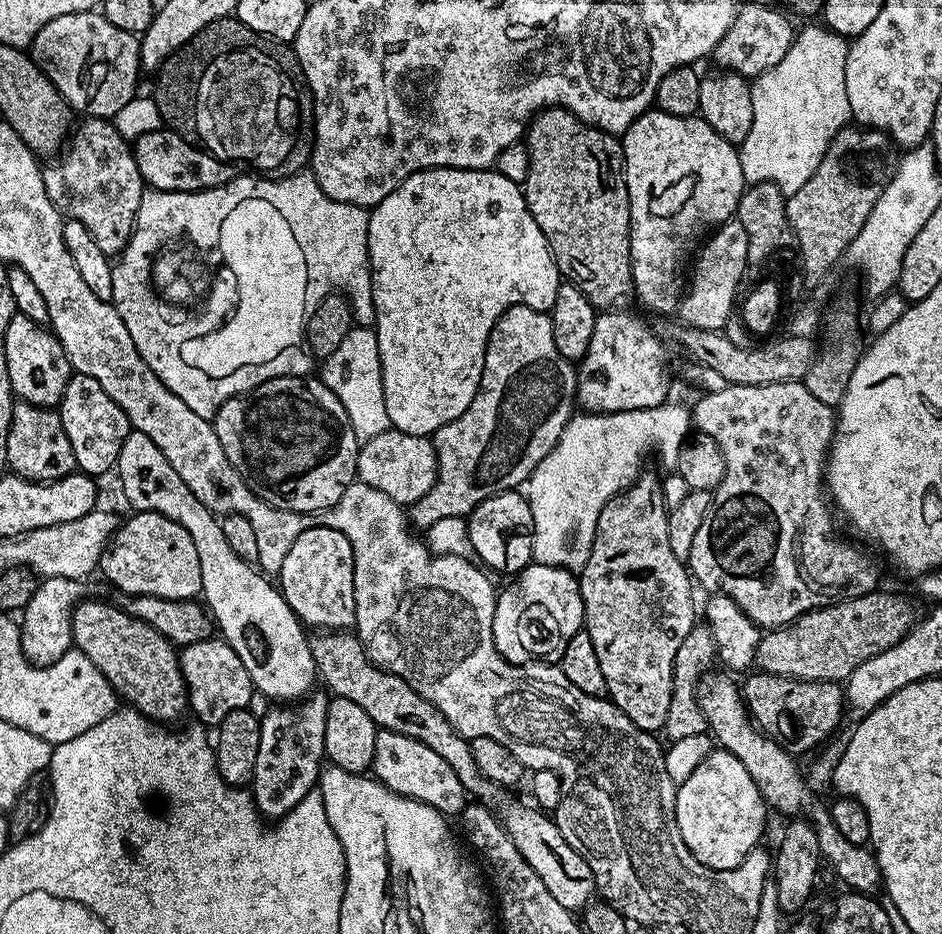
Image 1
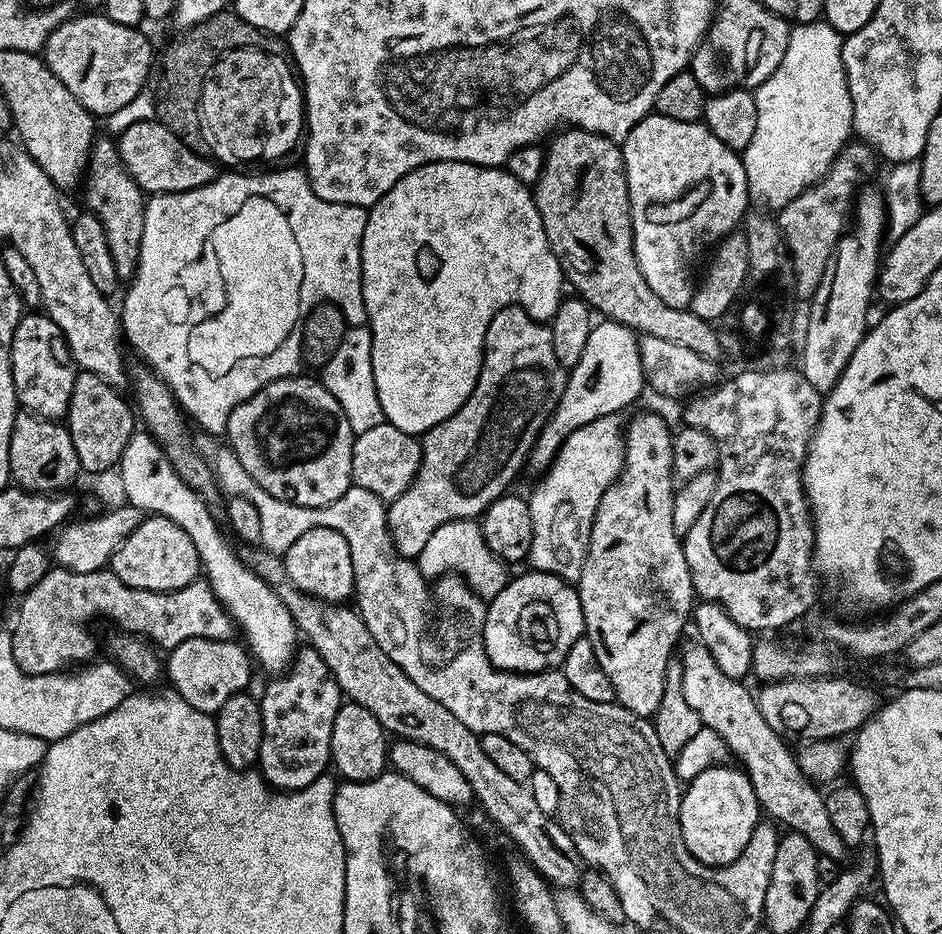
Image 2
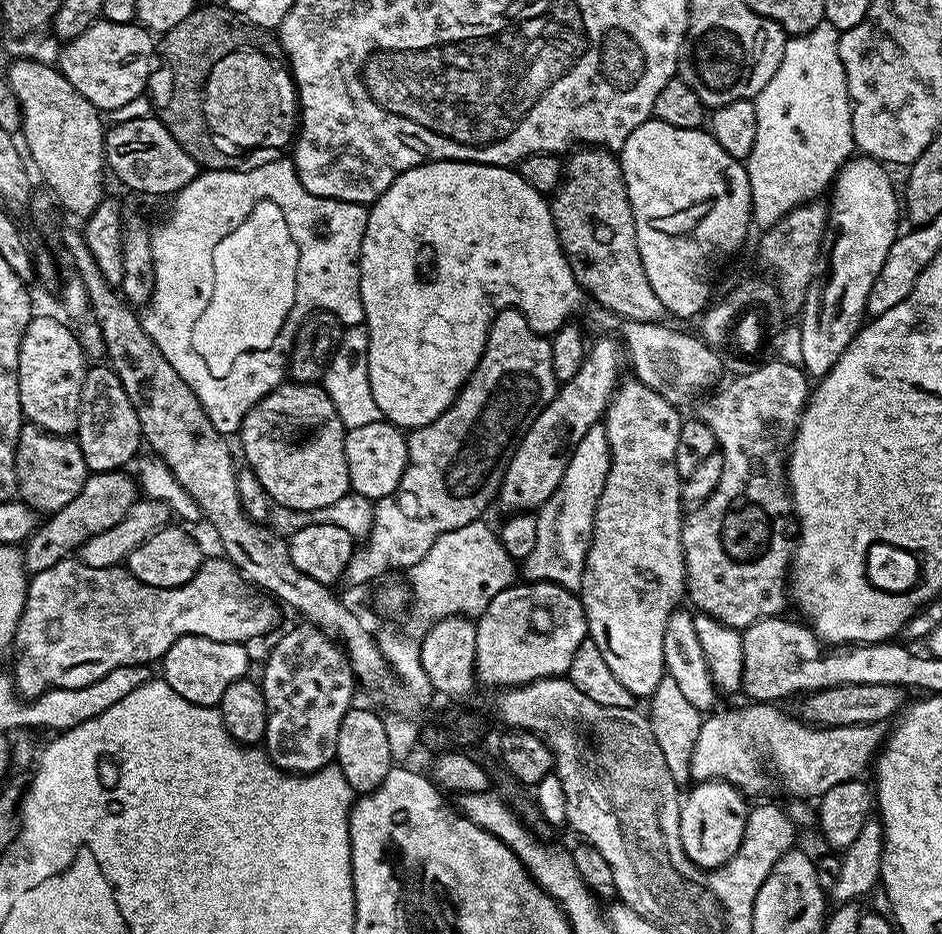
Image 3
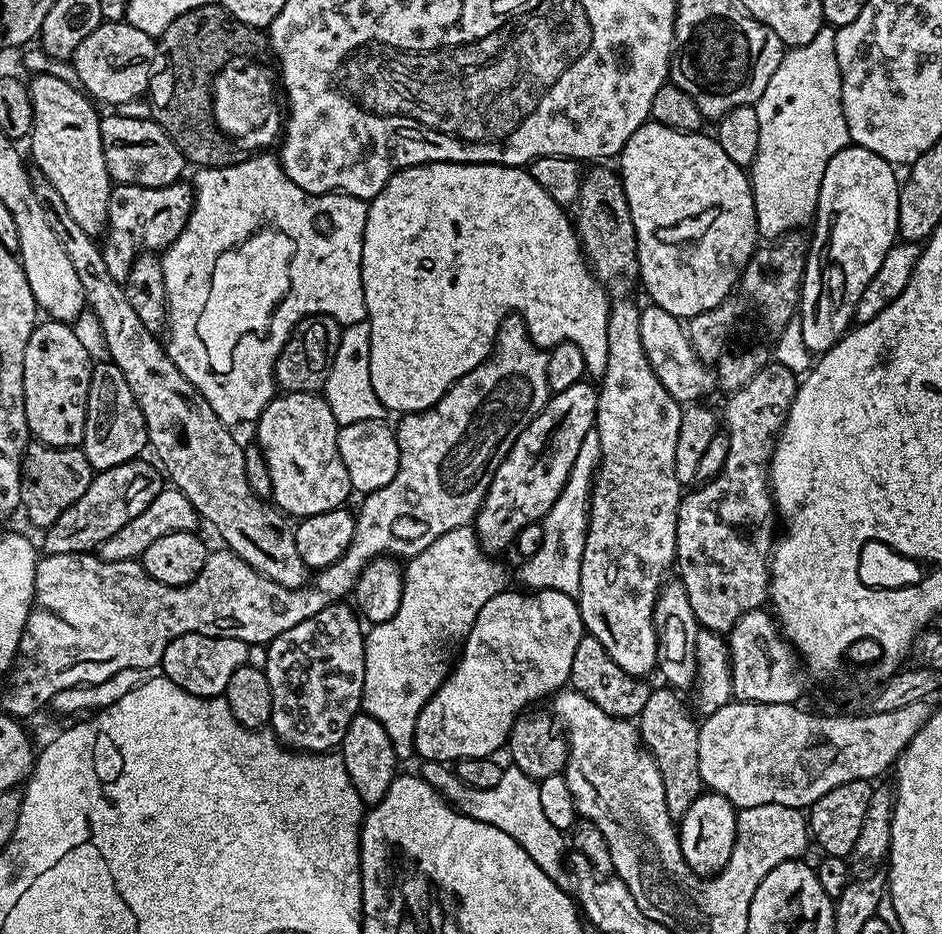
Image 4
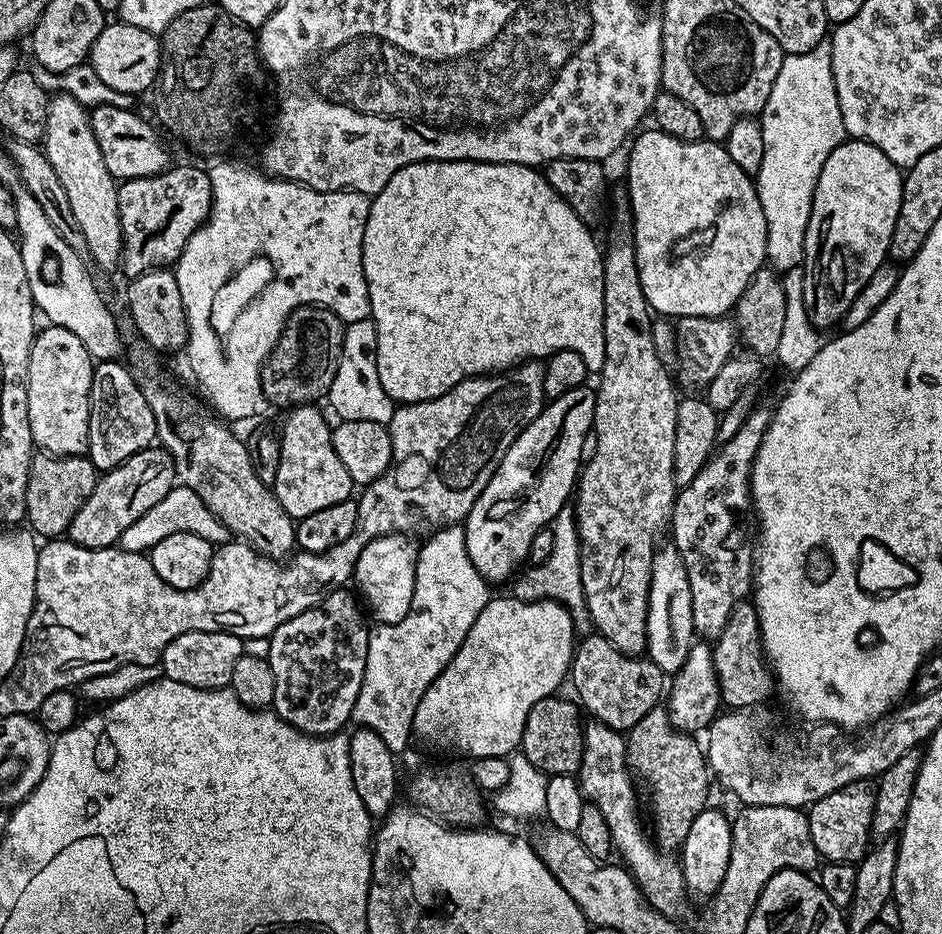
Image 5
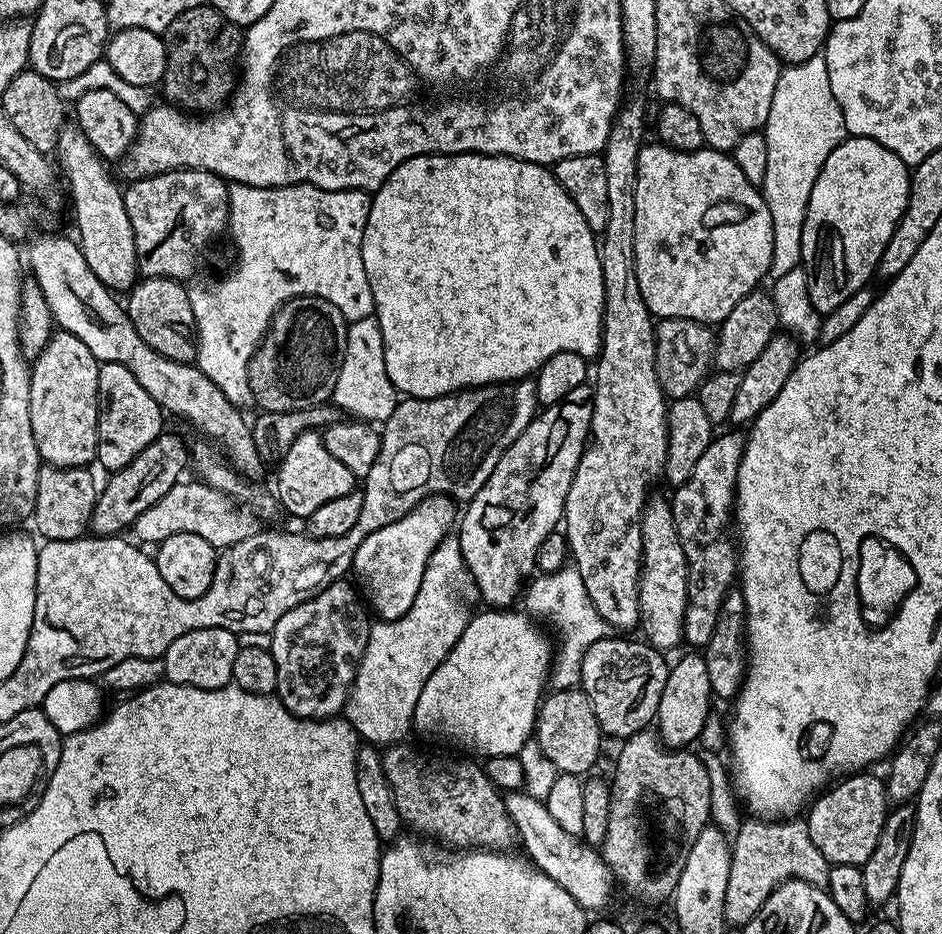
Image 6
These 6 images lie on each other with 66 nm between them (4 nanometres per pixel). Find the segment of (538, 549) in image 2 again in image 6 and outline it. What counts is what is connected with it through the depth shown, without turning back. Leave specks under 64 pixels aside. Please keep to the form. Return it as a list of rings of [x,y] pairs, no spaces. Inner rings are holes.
[[[565,566],[557,572],[537,575],[527,585],[522,596],[522,604],[525,604],[523,607],[533,617],[541,621],[549,620],[556,627],[555,639],[558,641],[558,647],[555,649],[550,669],[551,687],[553,689],[577,687],[580,683],[582,658],[586,650],[594,646],[594,642],[603,640],[610,632],[608,623],[590,602],[590,594],[586,594],[586,582],[582,582],[582,574],[578,574],[575,566]],[[558,639],[560,639],[560,644]]]

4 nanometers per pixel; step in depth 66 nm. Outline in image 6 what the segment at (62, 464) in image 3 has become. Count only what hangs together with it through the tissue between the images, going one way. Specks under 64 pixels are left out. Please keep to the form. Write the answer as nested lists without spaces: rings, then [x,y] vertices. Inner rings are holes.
[[[53,464],[41,467],[30,520],[36,523],[44,540],[66,542],[76,540],[89,531],[98,495],[98,483],[90,473],[88,468],[59,468]]]

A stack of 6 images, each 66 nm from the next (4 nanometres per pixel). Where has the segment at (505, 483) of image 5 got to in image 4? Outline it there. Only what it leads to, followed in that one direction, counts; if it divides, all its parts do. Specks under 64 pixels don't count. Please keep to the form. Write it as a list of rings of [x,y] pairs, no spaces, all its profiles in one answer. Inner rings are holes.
[[[581,382],[570,386],[570,390],[555,393],[538,415],[518,434],[510,454],[498,466],[488,487],[480,513],[474,521],[475,532],[484,552],[500,554],[503,548],[511,549],[516,536],[526,526],[543,521],[544,516],[554,506],[566,478],[570,478],[570,466],[578,458],[578,446],[582,438],[593,431],[596,423],[597,389]]]

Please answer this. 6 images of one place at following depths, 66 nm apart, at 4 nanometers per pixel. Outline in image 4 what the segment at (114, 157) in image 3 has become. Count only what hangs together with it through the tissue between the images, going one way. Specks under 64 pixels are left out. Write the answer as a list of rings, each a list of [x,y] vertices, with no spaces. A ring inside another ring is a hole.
[[[109,114],[101,117],[99,132],[102,134],[103,157],[106,158],[108,176],[116,184],[162,186],[177,183],[188,163],[169,134],[151,117],[126,118]]]

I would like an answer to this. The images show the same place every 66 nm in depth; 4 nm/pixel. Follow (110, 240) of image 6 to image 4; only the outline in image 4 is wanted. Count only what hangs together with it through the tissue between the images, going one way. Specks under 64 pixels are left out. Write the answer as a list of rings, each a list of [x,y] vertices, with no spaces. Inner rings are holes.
[[[33,75],[28,93],[34,110],[31,163],[34,166],[36,163],[39,175],[45,176],[50,186],[58,190],[74,222],[78,222],[86,234],[99,237],[108,226],[108,207],[114,187],[103,157],[102,134],[99,132],[101,113],[96,113],[97,105],[79,87],[60,78]]]

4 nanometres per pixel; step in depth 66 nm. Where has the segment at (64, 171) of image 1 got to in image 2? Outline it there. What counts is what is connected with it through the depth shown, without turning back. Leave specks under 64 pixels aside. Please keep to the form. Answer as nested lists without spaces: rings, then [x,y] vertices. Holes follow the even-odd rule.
[[[97,139],[92,145],[92,153],[88,156],[88,167],[82,177],[83,207],[93,212],[102,222],[106,230],[106,242],[110,246],[110,258],[114,258],[116,272],[120,275],[121,281],[128,282],[136,274],[140,257],[146,193],[127,172],[119,156],[117,141],[108,139],[111,140]]]

